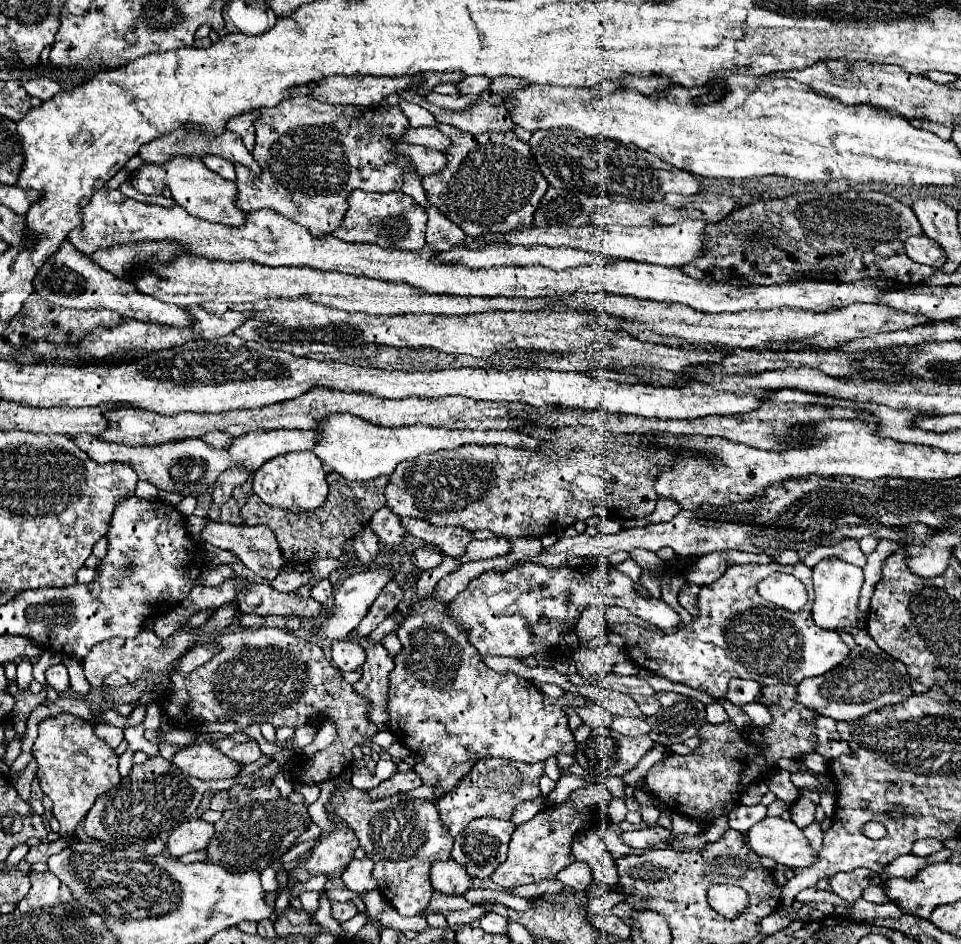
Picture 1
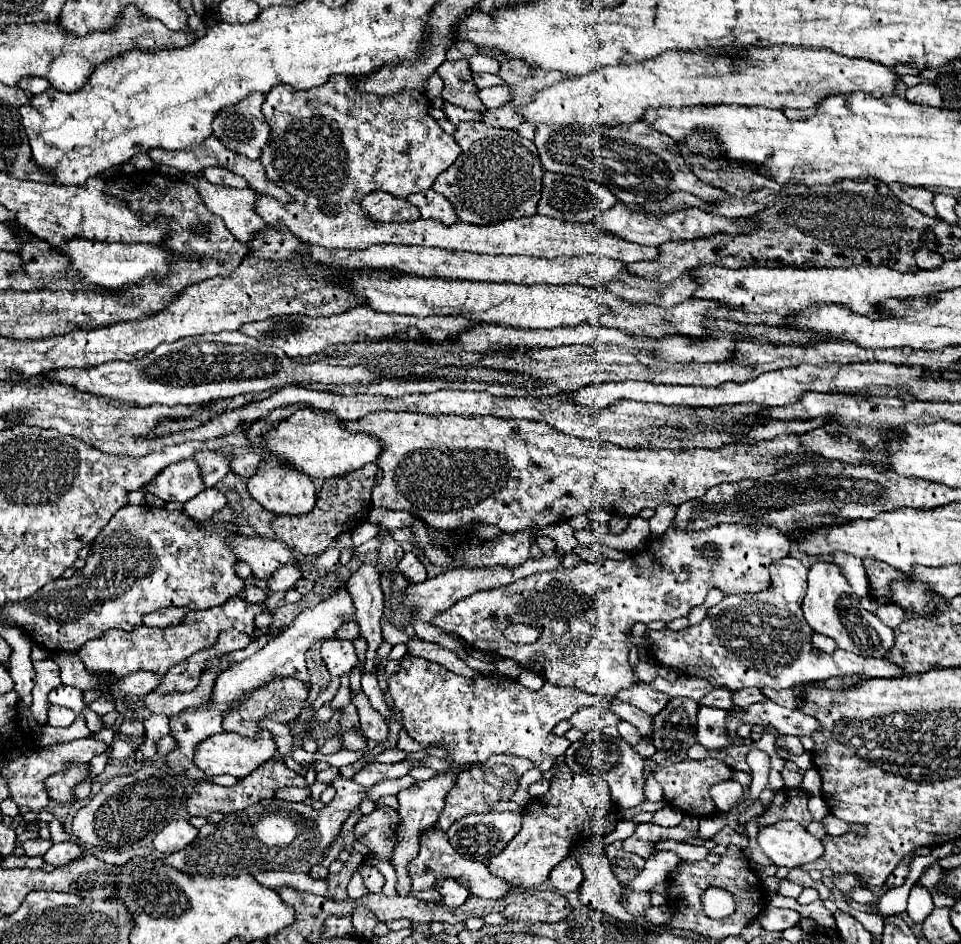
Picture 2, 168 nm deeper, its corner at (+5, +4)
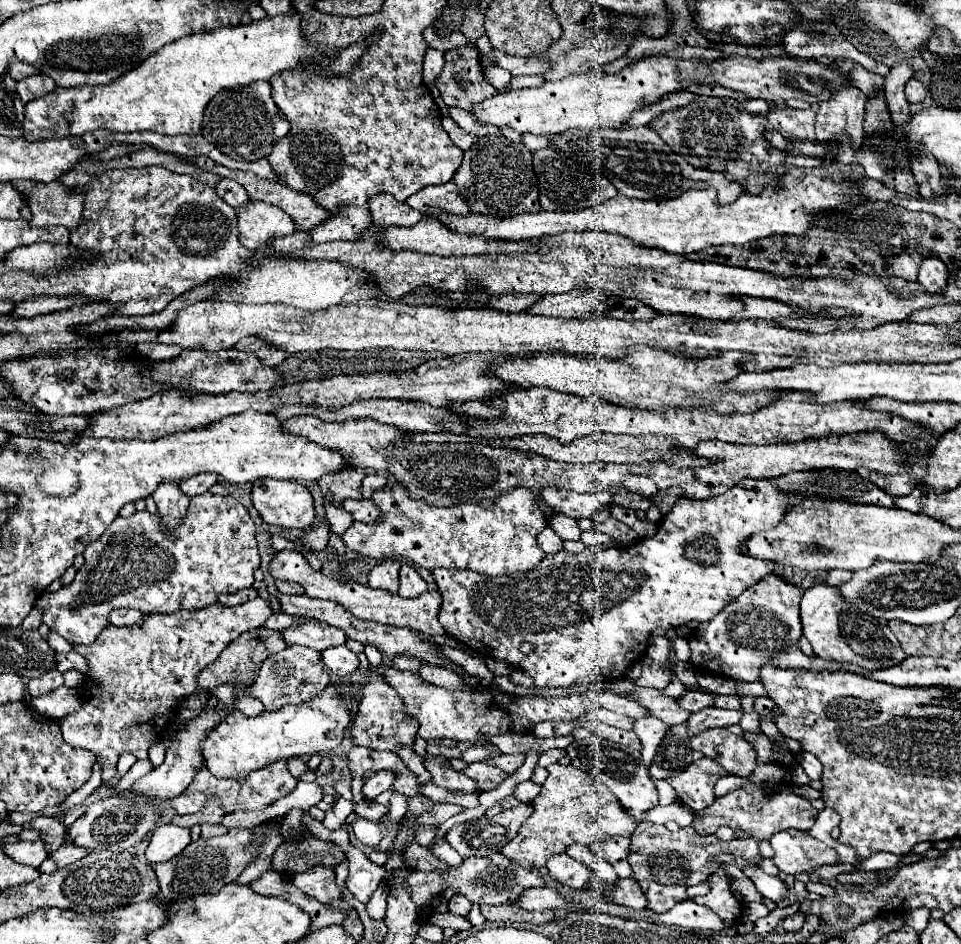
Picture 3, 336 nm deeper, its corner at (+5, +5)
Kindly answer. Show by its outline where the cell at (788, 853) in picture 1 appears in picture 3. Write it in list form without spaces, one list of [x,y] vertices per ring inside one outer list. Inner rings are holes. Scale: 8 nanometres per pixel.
[[[787,829],[781,833],[775,833],[769,839],[771,847],[775,849],[775,865],[781,873],[795,875],[795,873],[809,873],[821,865],[837,865],[839,855],[835,849],[827,847],[819,839],[811,837],[805,831]]]

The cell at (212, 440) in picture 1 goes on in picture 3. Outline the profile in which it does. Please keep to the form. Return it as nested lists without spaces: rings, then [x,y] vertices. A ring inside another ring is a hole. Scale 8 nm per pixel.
[[[201,473],[197,477],[191,477],[187,481],[181,481],[179,483],[179,489],[187,495],[187,497],[193,497],[193,495],[199,495],[199,493],[205,493],[209,491],[211,485],[215,485],[217,481],[217,475],[215,473]]]

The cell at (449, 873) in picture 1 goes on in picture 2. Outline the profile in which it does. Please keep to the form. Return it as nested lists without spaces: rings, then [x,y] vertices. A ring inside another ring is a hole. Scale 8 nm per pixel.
[[[443,878],[437,882],[437,892],[441,894],[441,902],[445,906],[461,906],[469,898],[469,890],[453,878]]]

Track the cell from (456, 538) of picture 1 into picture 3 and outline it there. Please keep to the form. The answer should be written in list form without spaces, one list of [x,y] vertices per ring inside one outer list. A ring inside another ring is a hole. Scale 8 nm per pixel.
[[[349,499],[345,501],[345,505],[341,505],[347,513],[353,515],[355,521],[363,521],[363,523],[371,523],[377,519],[379,511],[375,509],[371,499]]]

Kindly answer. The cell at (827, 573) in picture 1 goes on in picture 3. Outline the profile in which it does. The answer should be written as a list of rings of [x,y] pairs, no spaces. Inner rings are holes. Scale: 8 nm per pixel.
[[[815,585],[803,593],[801,625],[803,637],[807,637],[807,641],[811,643],[815,655],[827,661],[841,661],[843,665],[855,663],[861,665],[861,669],[865,671],[877,671],[899,665],[907,657],[893,631],[843,601],[837,593],[837,587]]]

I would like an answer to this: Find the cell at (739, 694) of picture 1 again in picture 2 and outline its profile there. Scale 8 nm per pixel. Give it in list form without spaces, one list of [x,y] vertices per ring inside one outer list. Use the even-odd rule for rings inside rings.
[[[719,686],[713,692],[709,692],[699,704],[701,706],[715,706],[715,708],[731,710],[733,708],[733,692],[729,688],[725,688],[725,686]]]

